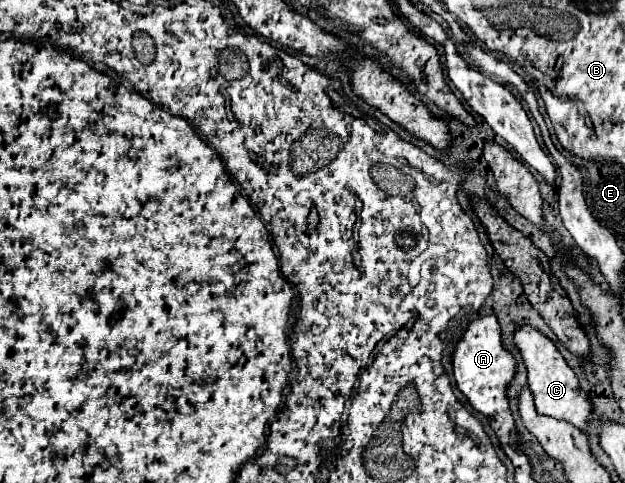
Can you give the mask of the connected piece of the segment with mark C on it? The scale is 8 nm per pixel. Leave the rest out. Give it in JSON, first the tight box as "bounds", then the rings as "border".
{"bounds":[513,324,591,430],"border":[[[523,324],[515,330],[513,342],[515,342],[517,350],[521,352],[523,364],[527,368],[527,384],[535,396],[535,406],[537,406],[539,414],[567,420],[573,426],[579,426],[581,430],[585,430],[589,414],[591,414],[591,402],[589,402],[587,394],[579,388],[579,382],[577,382],[573,370],[561,358],[559,350],[551,342],[551,338],[541,334],[537,328]]]}

